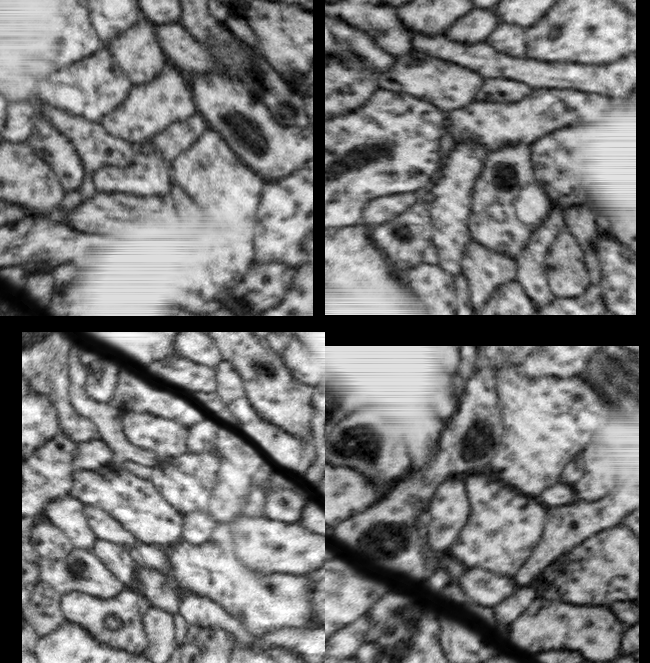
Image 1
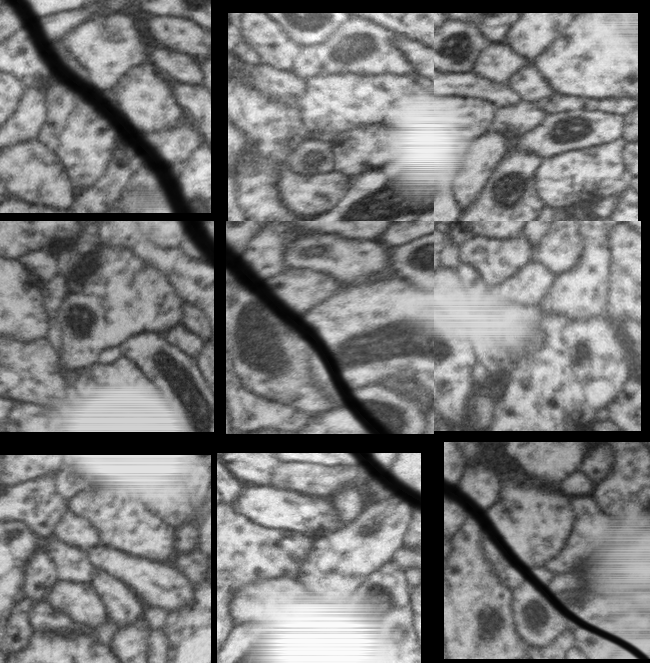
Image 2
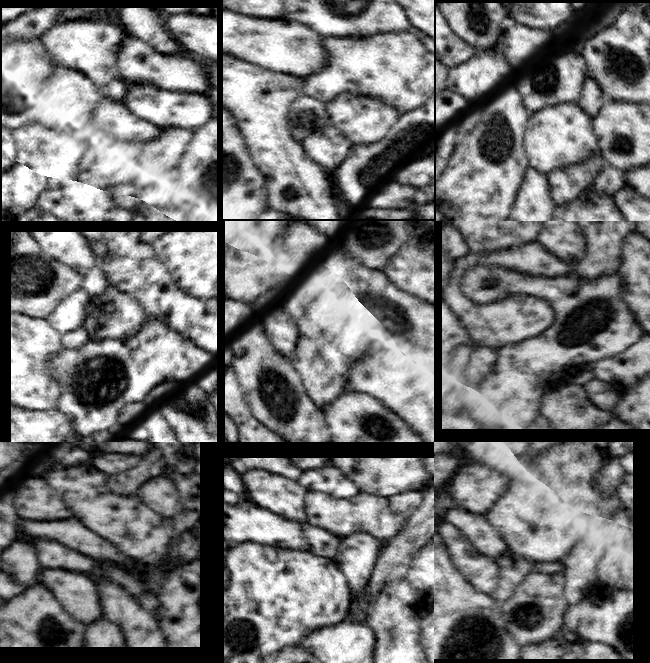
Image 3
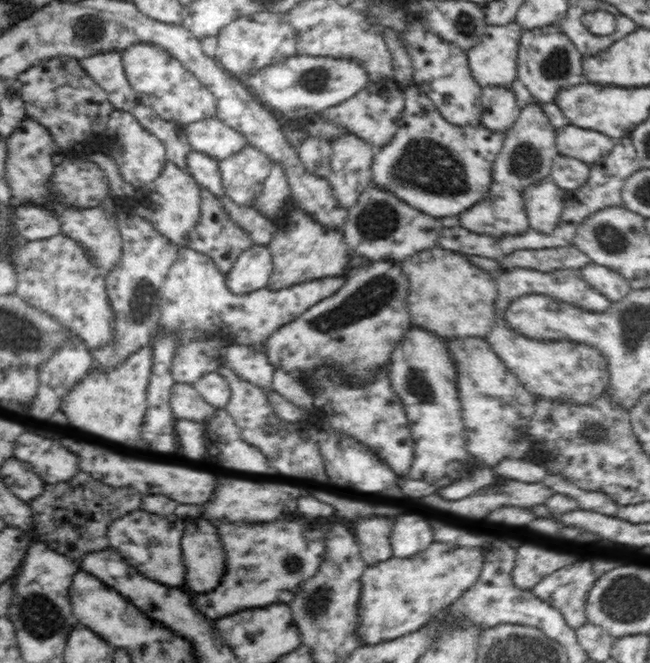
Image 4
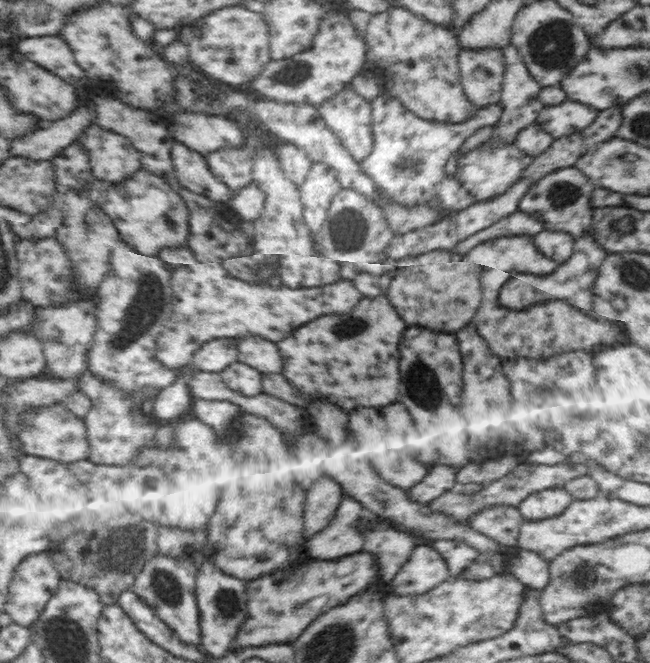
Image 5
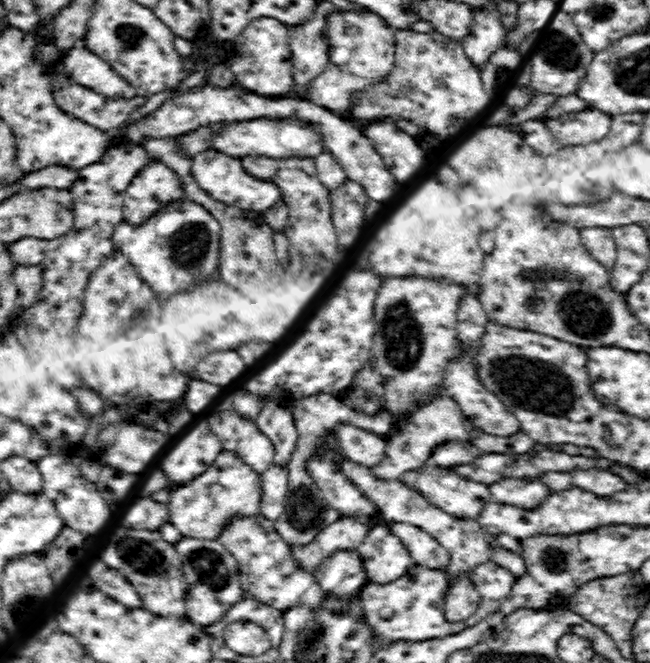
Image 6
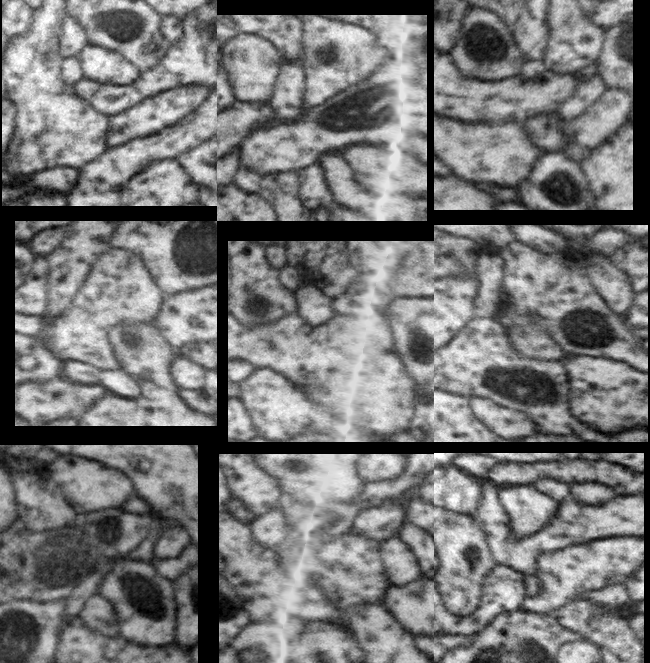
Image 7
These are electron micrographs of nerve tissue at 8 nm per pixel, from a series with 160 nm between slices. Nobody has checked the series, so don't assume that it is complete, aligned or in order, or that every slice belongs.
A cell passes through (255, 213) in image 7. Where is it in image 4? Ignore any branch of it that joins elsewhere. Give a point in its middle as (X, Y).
(205, 171)

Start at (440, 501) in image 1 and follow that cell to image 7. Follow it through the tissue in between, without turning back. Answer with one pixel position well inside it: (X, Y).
(528, 510)

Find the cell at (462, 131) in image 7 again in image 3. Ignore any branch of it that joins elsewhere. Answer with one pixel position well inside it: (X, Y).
(532, 208)

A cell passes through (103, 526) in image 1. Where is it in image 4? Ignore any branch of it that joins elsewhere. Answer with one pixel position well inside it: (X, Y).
(18, 476)

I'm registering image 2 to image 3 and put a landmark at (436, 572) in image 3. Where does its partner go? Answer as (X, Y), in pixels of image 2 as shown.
(467, 550)

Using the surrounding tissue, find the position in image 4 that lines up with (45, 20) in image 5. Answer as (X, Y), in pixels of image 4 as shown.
(93, 39)

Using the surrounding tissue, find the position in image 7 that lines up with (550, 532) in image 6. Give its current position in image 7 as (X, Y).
(549, 538)

